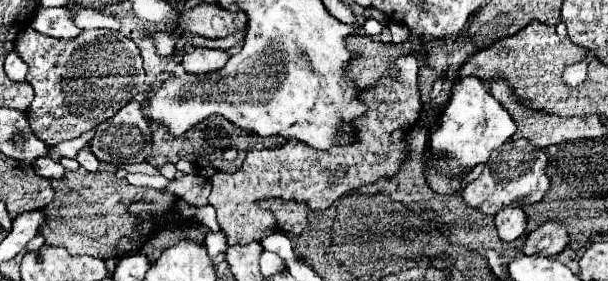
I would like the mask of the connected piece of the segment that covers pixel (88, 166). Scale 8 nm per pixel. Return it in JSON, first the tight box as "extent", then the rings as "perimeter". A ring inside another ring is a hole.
{"extent":[75,146,99,172],"perimeter":[[[85,146],[85,148],[81,148],[81,152],[77,154],[77,158],[75,158],[85,170],[89,170],[89,172],[95,172],[97,168],[99,168],[99,160],[93,156],[93,152]]]}

